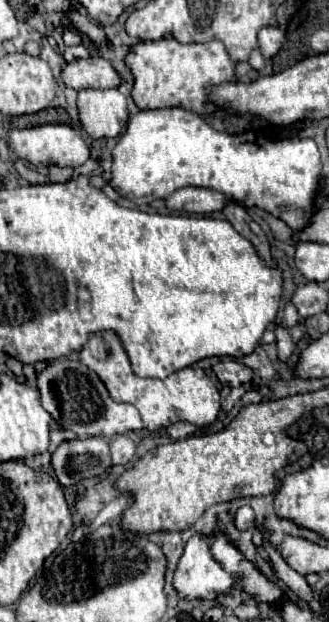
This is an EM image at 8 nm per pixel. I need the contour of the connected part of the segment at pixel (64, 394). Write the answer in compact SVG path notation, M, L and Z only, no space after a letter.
M59 359L47 365L37 377L37 387L41 391L43 407L63 429L73 431L77 437L111 437L117 433L143 429L143 421L135 405L111 401L99 377L77 359Z

